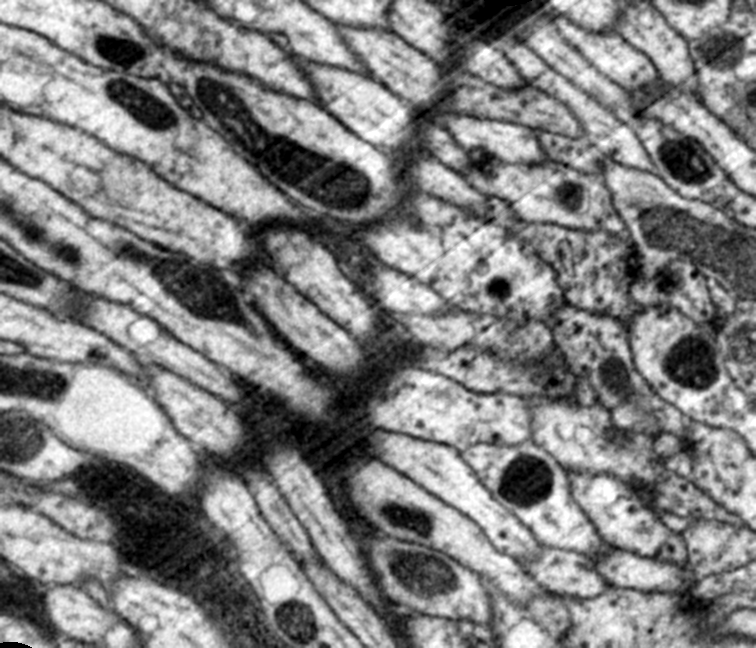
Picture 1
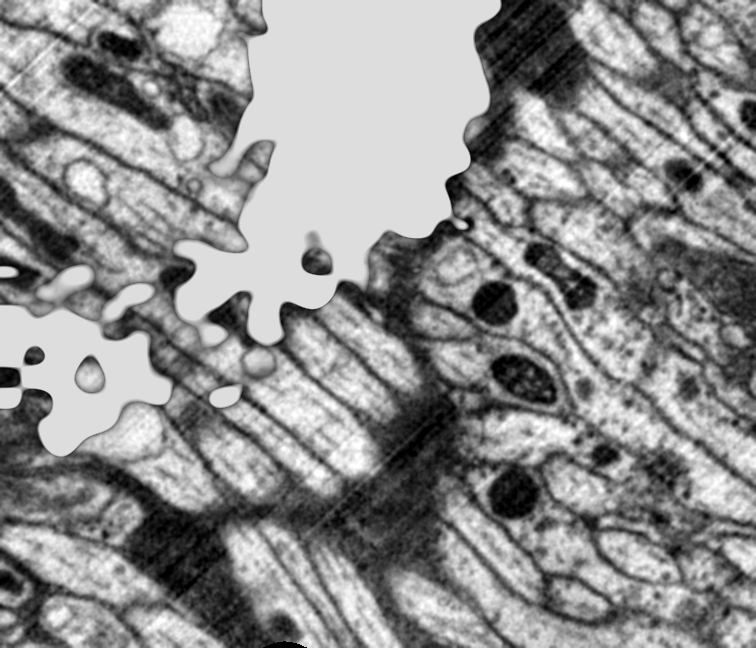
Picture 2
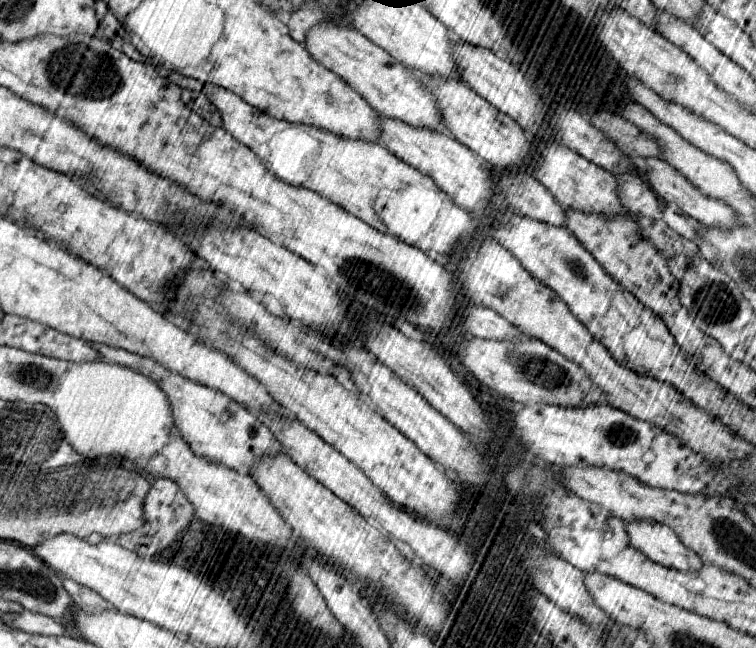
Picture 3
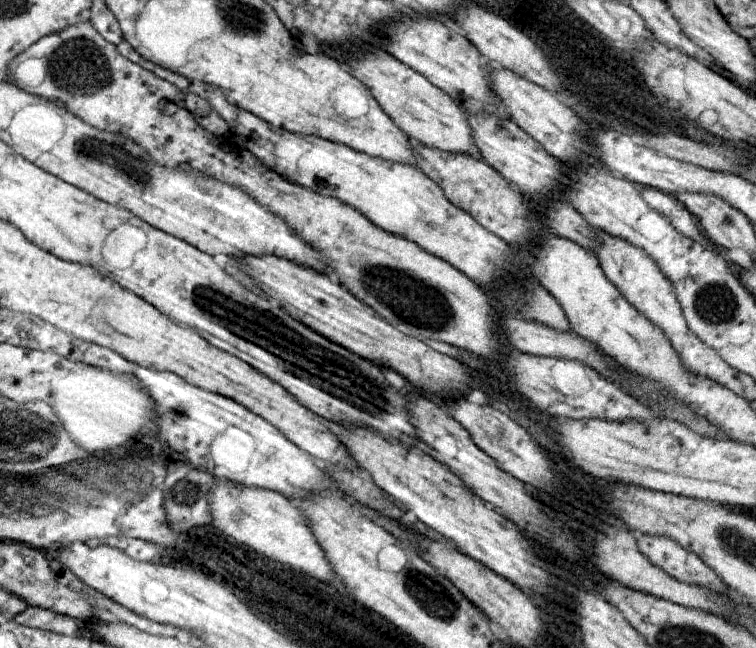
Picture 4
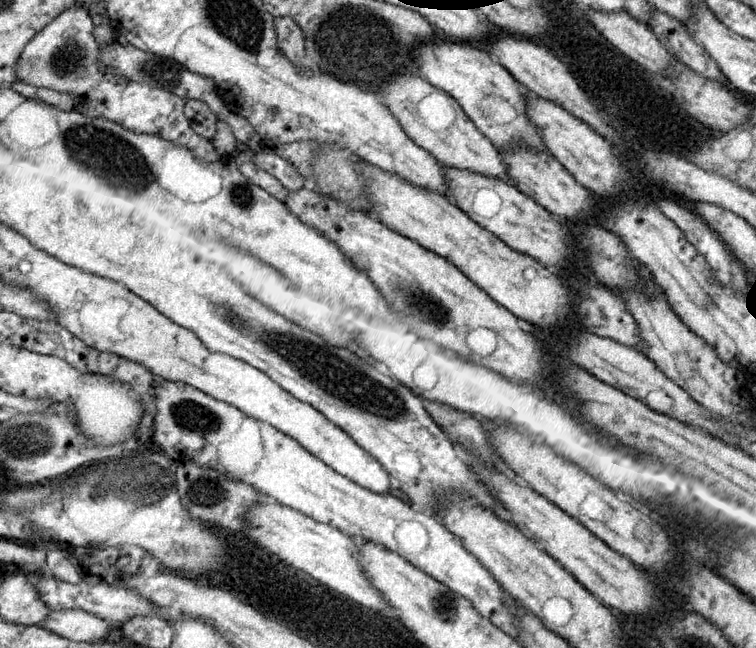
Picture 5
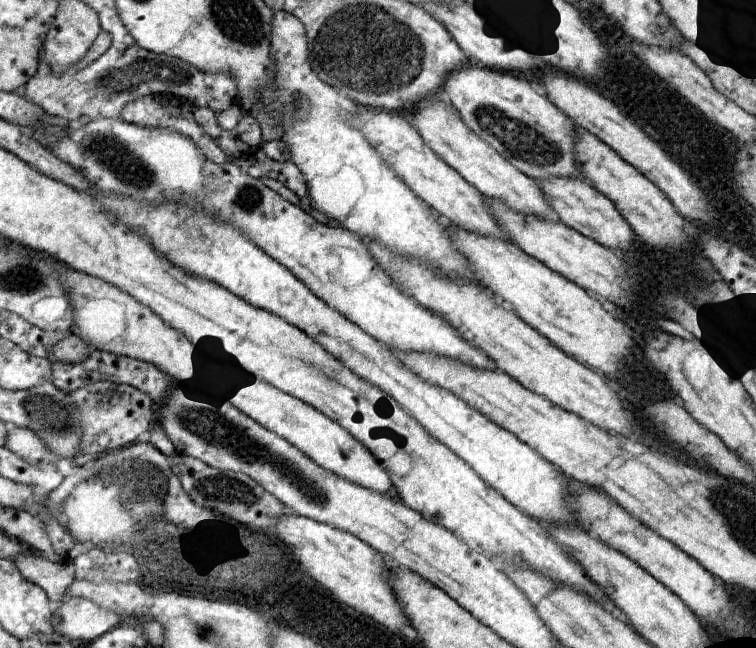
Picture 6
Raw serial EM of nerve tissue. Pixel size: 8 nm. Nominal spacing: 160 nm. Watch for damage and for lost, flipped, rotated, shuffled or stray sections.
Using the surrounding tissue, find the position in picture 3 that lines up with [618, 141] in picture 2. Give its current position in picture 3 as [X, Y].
[618, 123]

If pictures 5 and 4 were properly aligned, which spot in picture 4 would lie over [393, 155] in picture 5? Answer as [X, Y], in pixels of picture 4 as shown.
[399, 158]

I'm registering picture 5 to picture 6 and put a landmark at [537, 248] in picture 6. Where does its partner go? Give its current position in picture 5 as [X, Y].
[531, 245]

